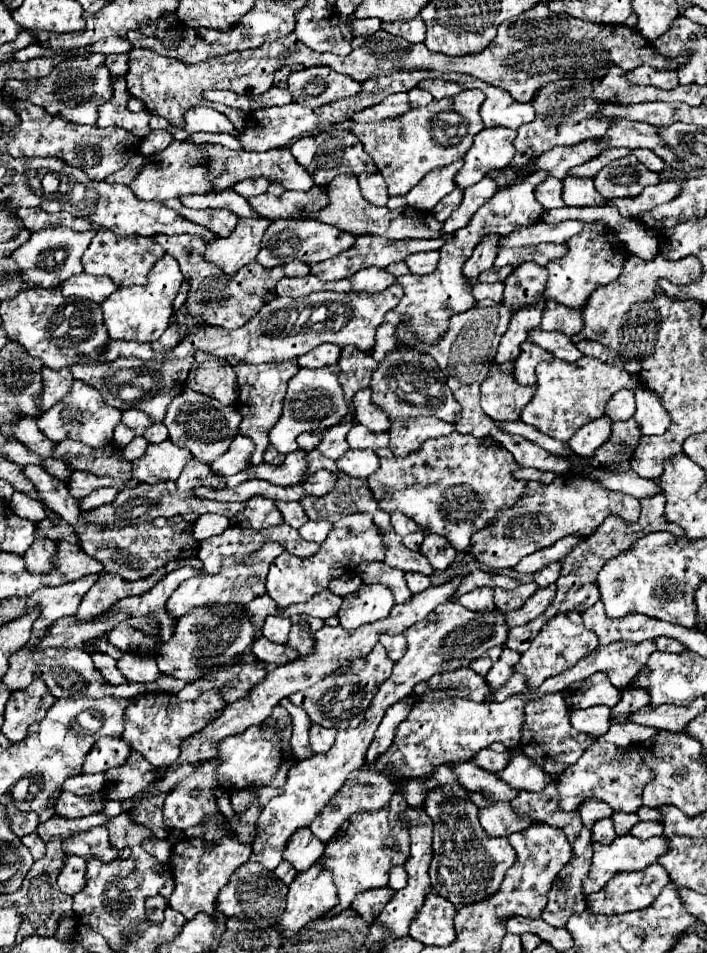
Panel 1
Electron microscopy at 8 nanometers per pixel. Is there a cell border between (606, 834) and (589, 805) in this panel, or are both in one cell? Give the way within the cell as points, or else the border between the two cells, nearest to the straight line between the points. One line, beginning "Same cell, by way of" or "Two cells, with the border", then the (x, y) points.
Two cells, with the border (591, 829), (594, 822), (597, 822), (602, 818), (610, 817)

